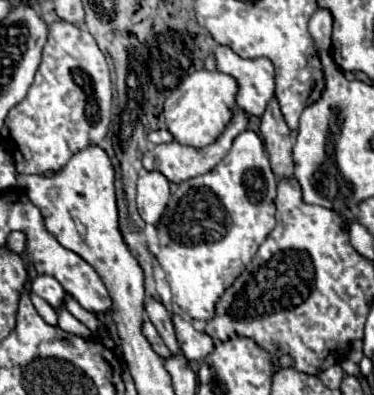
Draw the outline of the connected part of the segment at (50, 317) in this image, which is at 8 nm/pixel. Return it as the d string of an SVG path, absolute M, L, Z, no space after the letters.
M35 293L31 295L31 301L33 301L33 305L35 305L35 309L37 309L37 313L43 317L43 321L47 323L47 325L57 325L57 313L55 313L55 309L49 305L49 303L43 303L43 299L39 299Z

